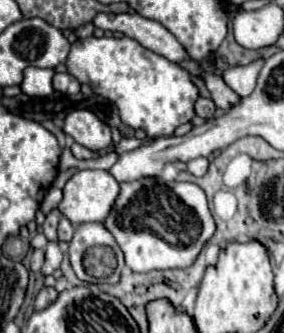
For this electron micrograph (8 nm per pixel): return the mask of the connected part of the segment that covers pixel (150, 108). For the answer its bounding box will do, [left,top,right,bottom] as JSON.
[65,37,199,137]

